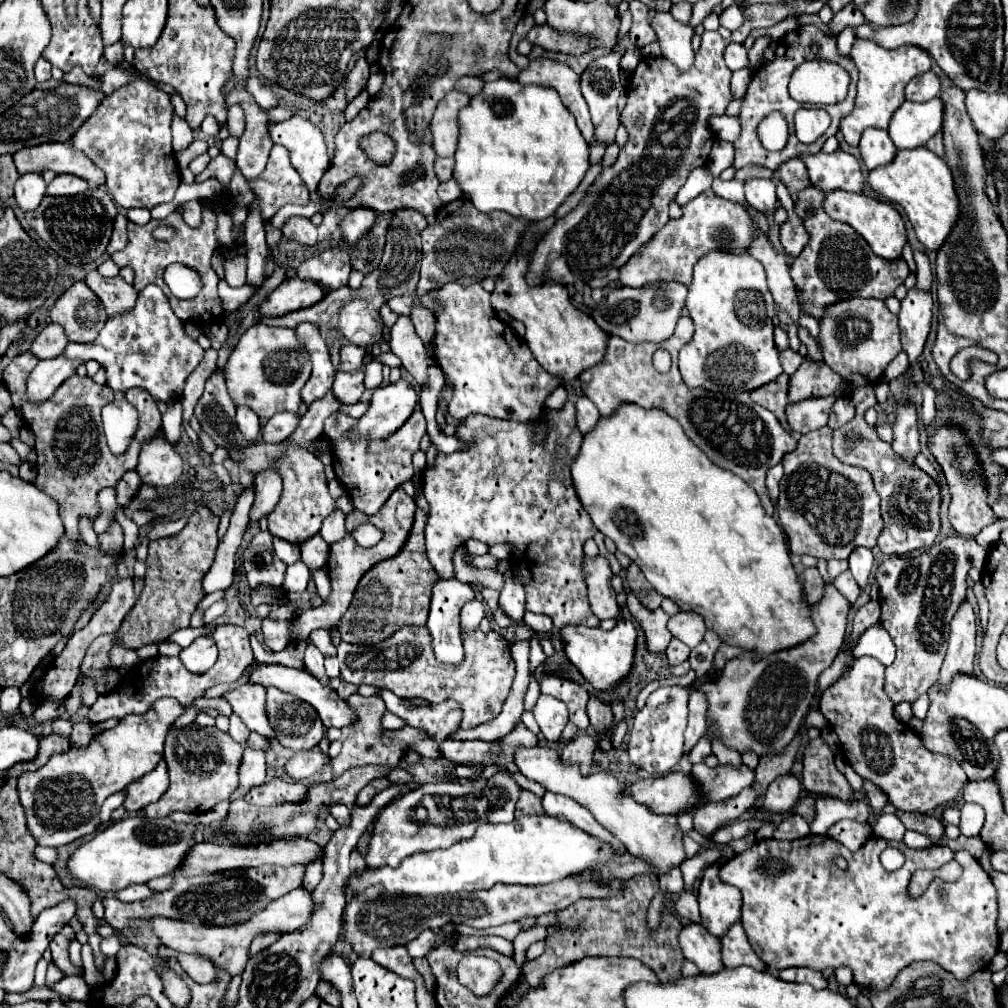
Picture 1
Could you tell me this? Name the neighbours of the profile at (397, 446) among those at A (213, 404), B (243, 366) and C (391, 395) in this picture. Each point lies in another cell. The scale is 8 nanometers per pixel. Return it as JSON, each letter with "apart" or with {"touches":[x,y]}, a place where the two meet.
{"A":{"touches":[350,499]},"B":"apart","C":{"touches":[377,439]}}

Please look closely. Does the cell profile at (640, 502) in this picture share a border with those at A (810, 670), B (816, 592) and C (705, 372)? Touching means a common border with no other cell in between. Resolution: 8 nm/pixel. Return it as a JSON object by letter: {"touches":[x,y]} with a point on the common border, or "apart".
{"A":{"touches":[792,646]},"B":{"touches":[803,589]},"C":"apart"}

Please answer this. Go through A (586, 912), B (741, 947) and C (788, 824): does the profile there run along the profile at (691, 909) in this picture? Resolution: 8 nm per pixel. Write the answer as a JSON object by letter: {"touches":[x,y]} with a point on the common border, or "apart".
{"A":{"touches":[672,912]},"B":"apart","C":"apart"}

